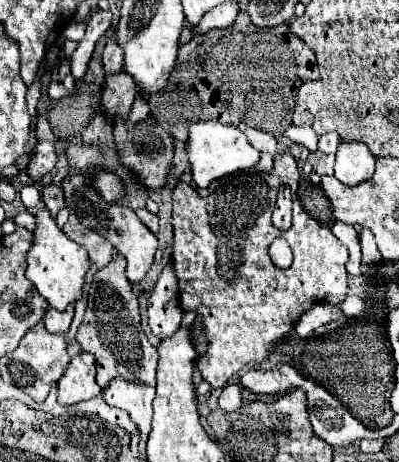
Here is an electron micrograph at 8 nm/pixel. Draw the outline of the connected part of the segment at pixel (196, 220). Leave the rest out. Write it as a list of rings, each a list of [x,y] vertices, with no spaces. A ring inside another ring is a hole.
[[[276,154],[270,172],[252,172],[242,170],[230,176],[230,182],[224,184],[222,192],[212,192],[208,196],[200,196],[192,186],[178,182],[174,188],[174,210],[172,210],[172,226],[174,226],[174,244],[172,244],[172,264],[174,274],[178,278],[178,306],[184,312],[196,312],[206,326],[208,350],[202,358],[198,358],[196,368],[202,372],[202,380],[206,380],[212,388],[222,388],[240,368],[246,368],[252,362],[262,362],[264,356],[270,354],[270,346],[294,328],[298,318],[322,298],[344,298],[348,292],[346,284],[346,260],[348,250],[342,246],[328,226],[316,222],[298,200],[298,164],[290,154]],[[288,180],[288,186],[294,192],[294,224],[288,232],[282,232],[272,226],[272,206],[276,192],[272,188],[280,188]],[[274,238],[288,240],[294,262],[288,270],[280,270],[272,264],[268,256],[268,248]]]

